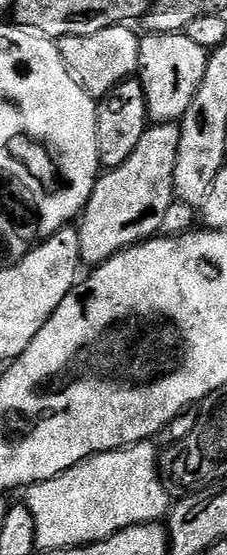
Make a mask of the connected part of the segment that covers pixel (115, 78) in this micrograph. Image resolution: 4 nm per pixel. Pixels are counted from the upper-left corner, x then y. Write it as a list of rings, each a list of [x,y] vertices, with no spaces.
[[[132,26],[108,27],[99,29],[99,33],[87,33],[86,35],[72,35],[56,40],[59,49],[59,57],[71,73],[71,77],[81,86],[93,100],[103,98],[115,85],[119,85],[137,74],[137,61],[139,59],[139,45],[141,40],[138,32],[132,31]]]

